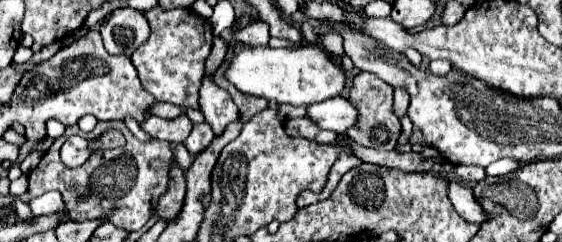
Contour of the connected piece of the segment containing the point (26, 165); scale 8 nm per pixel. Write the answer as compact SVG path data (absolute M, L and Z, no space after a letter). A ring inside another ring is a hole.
M32 151L29 155L20 163L20 168L23 174L28 175L33 169L36 168L41 160L41 154L37 151Z

